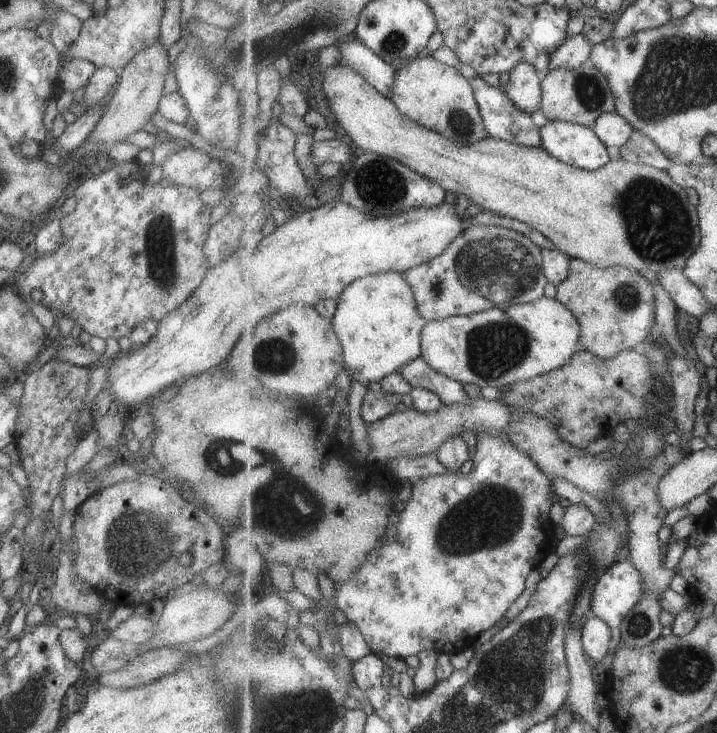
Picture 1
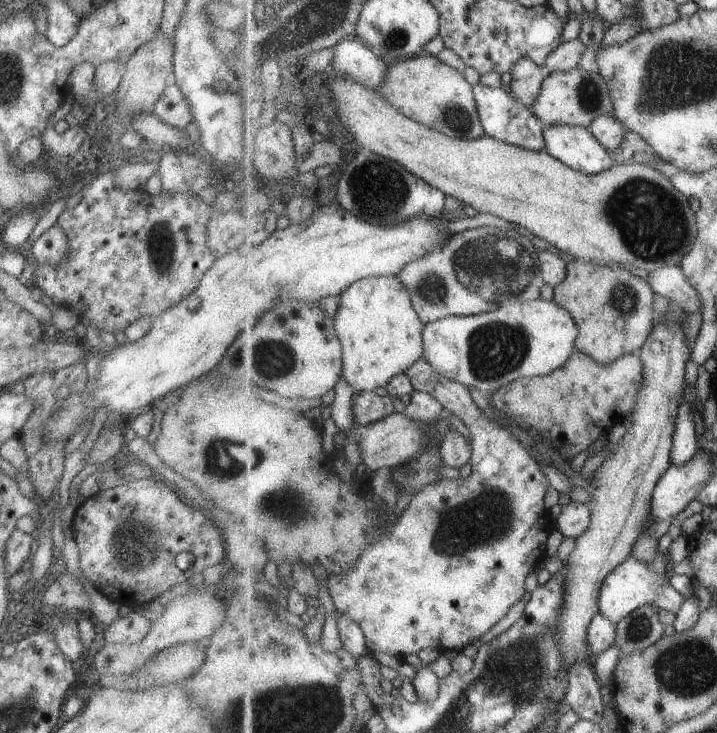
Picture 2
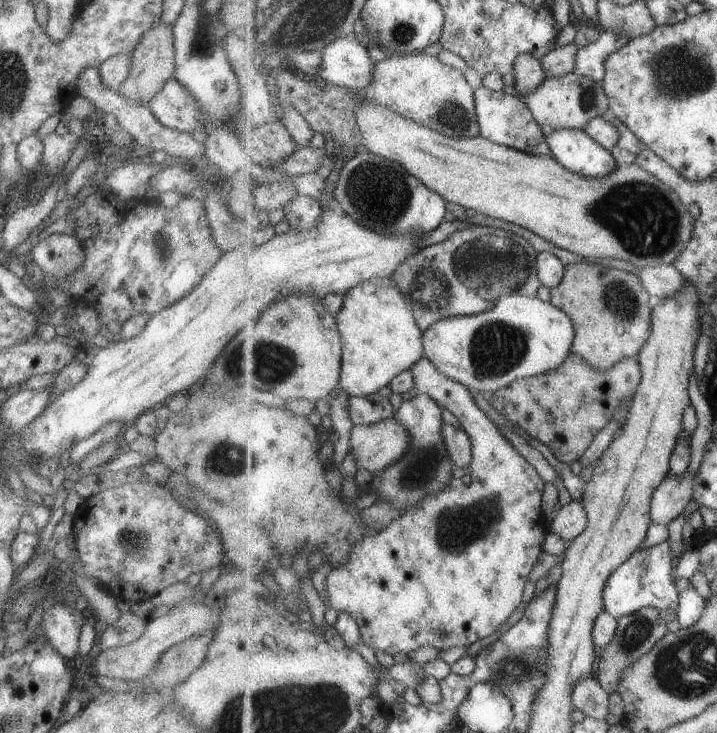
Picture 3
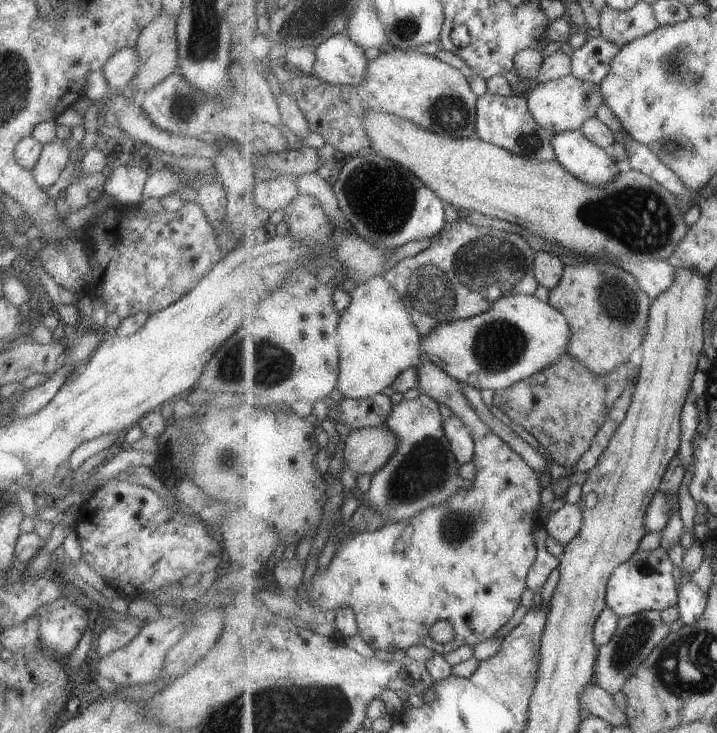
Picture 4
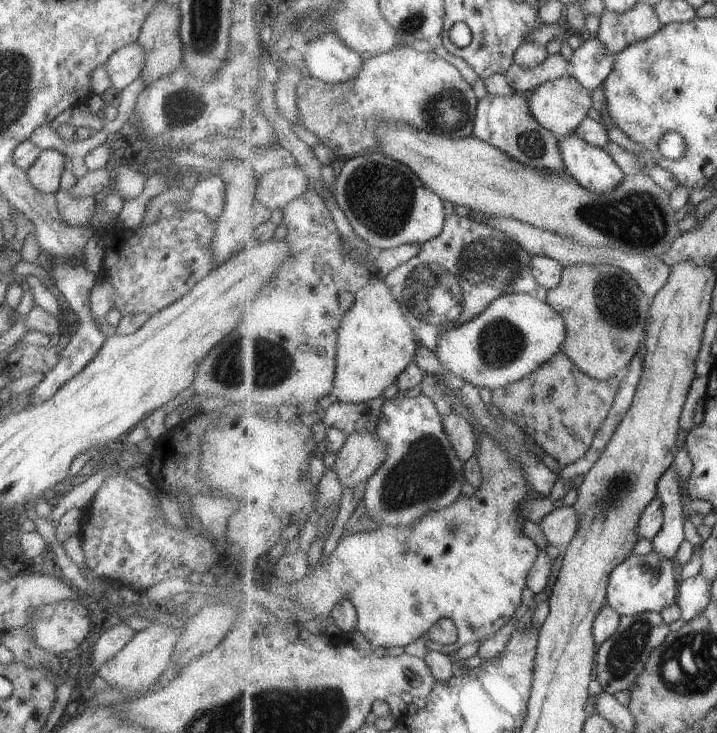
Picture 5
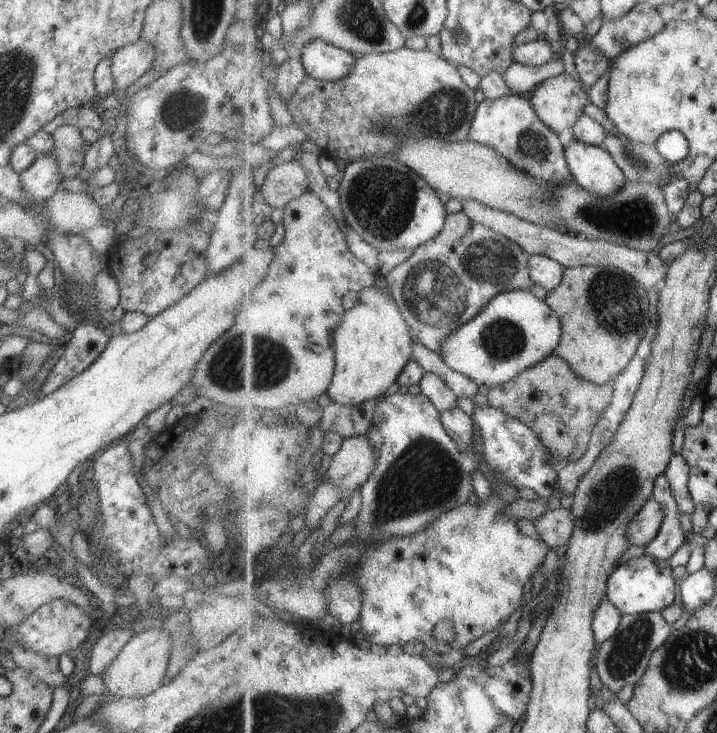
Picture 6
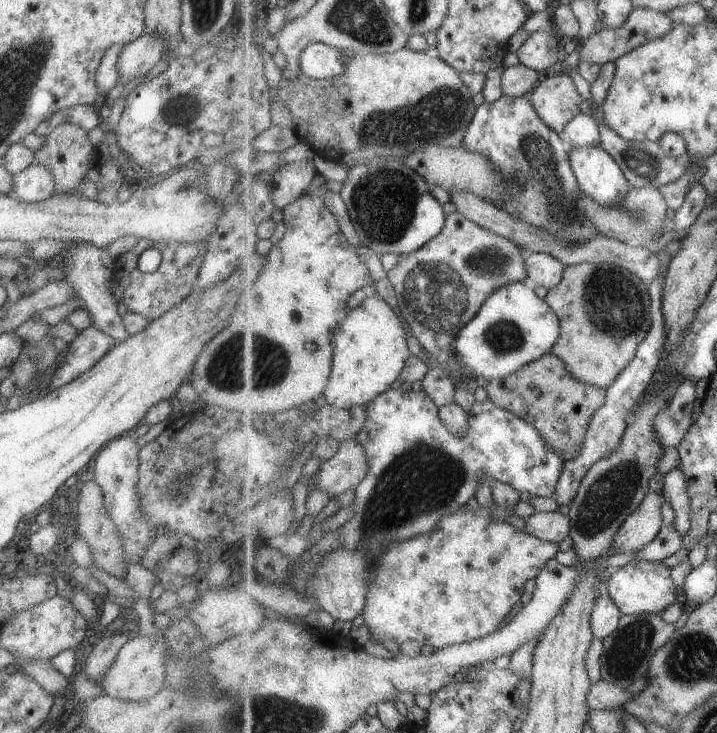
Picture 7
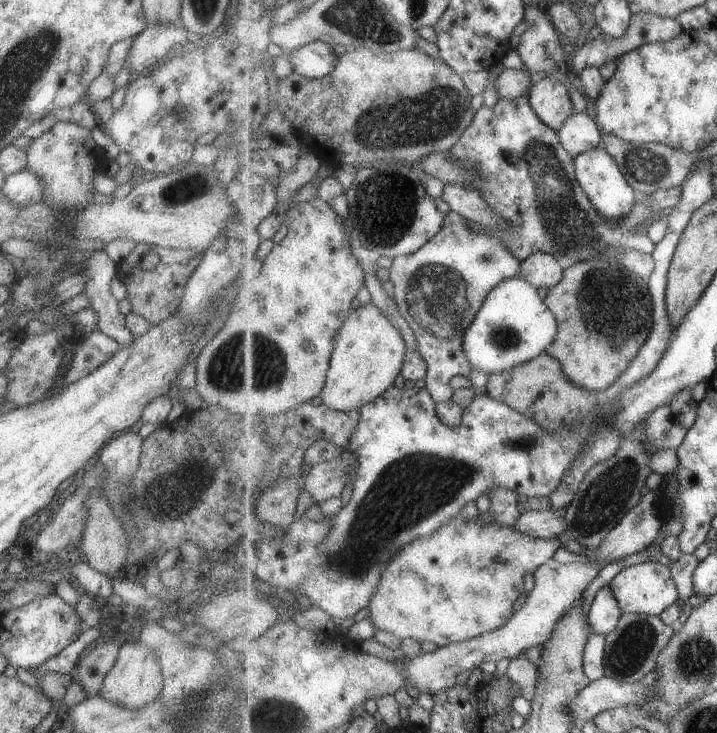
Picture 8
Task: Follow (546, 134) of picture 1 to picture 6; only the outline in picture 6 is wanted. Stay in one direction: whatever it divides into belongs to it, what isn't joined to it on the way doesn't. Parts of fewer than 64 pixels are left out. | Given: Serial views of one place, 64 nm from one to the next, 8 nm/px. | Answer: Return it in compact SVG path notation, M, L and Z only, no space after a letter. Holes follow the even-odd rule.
M574 139L566 147L566 157L574 180L596 197L613 196L625 188L626 174L603 146Z

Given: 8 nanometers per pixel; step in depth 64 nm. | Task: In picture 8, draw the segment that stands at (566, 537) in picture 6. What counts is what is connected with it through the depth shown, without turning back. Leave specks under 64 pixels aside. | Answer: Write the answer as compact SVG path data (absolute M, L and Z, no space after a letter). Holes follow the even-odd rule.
M552 509L546 511L527 511L513 527L518 536L531 536L537 539L558 538L564 531L567 533L567 522Z

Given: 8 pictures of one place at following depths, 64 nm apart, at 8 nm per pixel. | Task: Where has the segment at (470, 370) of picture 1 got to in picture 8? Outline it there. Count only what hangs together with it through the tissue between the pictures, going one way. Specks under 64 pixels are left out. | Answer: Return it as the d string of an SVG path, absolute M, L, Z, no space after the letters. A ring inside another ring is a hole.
M521 277L504 280L487 297L474 323L465 332L463 350L473 369L491 376L503 374L546 352L559 332L558 318L539 296L534 284Z

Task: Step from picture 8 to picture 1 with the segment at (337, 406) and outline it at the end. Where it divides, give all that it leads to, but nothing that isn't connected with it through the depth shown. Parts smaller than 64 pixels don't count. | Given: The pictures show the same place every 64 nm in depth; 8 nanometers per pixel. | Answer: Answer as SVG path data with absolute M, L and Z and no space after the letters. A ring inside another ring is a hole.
M387 272L358 279L343 292L338 302L332 322L342 342L344 368L353 382L380 383L422 357L422 331L428 321L419 313L414 290L401 273Z

